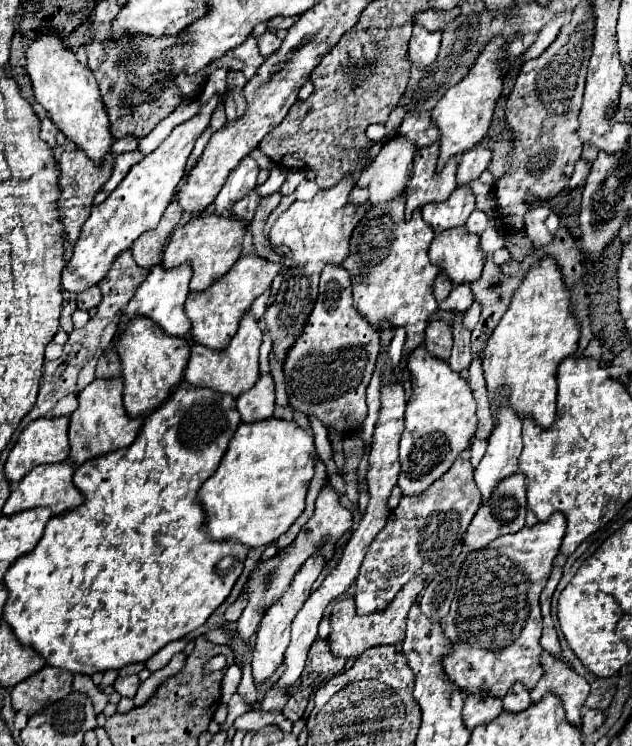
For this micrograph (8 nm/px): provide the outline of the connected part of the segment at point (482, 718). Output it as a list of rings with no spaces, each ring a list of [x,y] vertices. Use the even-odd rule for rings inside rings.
[[[479,690],[479,692],[471,692],[465,698],[463,720],[465,720],[467,728],[473,730],[475,726],[479,726],[483,722],[495,720],[501,712],[503,712],[503,700],[487,694],[485,690]]]

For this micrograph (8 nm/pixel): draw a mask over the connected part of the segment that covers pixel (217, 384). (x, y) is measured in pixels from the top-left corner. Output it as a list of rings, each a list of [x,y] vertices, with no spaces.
[[[245,312],[241,318],[237,334],[223,350],[211,350],[211,348],[205,348],[205,346],[191,340],[191,358],[189,358],[187,368],[185,368],[185,380],[189,384],[199,384],[199,386],[219,390],[223,394],[231,394],[235,398],[241,392],[247,392],[257,382],[257,376],[259,376],[261,334],[263,332],[261,332],[255,316],[251,312]]]

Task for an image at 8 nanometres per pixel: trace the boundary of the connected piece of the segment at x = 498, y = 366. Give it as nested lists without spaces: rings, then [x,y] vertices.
[[[545,256],[531,264],[511,298],[509,310],[503,314],[487,342],[483,372],[493,410],[499,402],[495,392],[509,386],[509,404],[517,410],[517,414],[531,416],[543,428],[553,424],[557,404],[557,366],[563,358],[575,354],[577,342],[579,322],[573,314],[571,292],[565,286],[557,260],[553,256]]]

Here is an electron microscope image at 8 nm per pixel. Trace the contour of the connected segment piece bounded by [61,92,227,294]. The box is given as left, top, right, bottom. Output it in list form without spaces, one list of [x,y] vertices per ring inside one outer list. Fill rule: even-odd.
[[[227,92],[223,96],[215,94],[193,118],[173,128],[173,132],[139,164],[135,164],[119,188],[99,206],[93,206],[91,216],[81,228],[79,240],[73,244],[73,256],[63,270],[61,286],[67,292],[79,294],[91,286],[95,286],[111,268],[113,260],[117,258],[117,250],[129,250],[131,244],[147,230],[157,228],[165,208],[175,196],[175,190],[185,174],[187,160],[195,146],[195,140],[205,132],[213,112],[219,104],[225,104]]]

